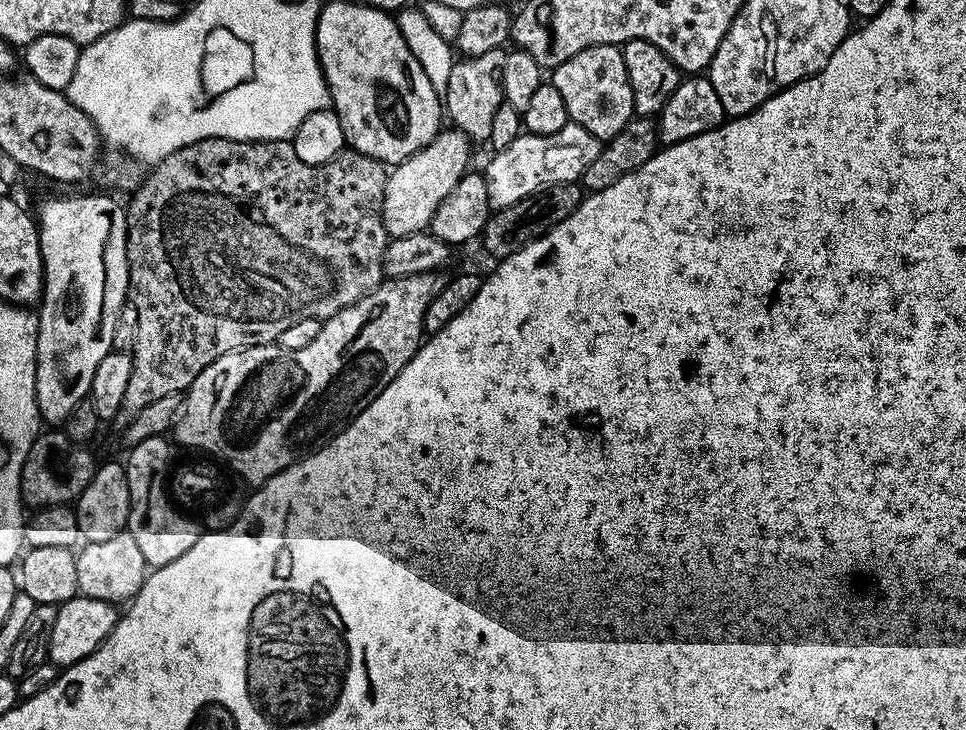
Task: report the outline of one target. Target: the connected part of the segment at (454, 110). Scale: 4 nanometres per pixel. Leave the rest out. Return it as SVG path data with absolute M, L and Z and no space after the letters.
M499 51L487 52L481 56L469 56L453 63L450 70L450 83L442 94L442 108L452 119L451 127L467 136L469 141L486 142L490 138L490 125L494 110L502 103L502 93L498 73L502 63Z

